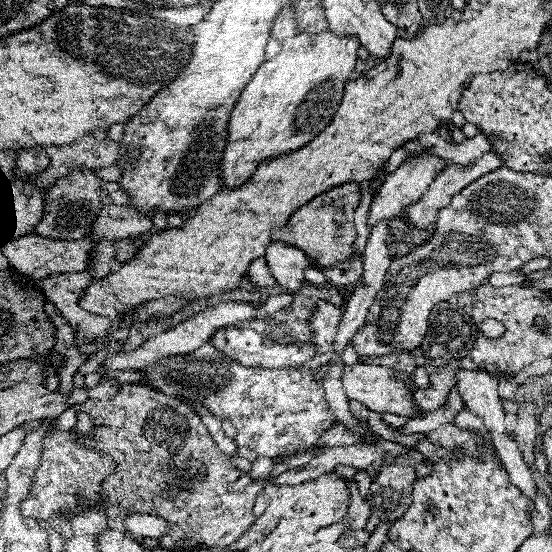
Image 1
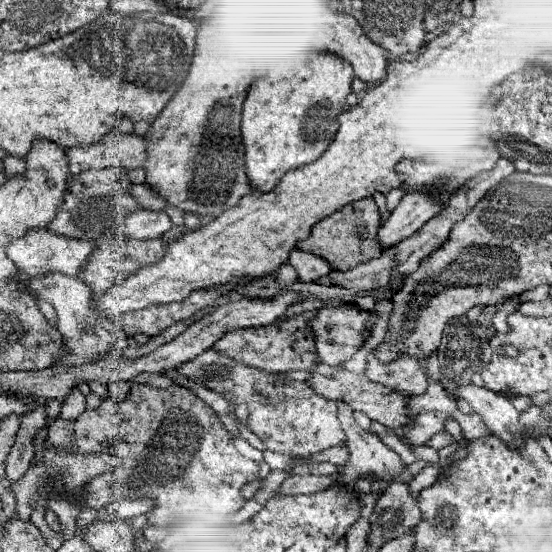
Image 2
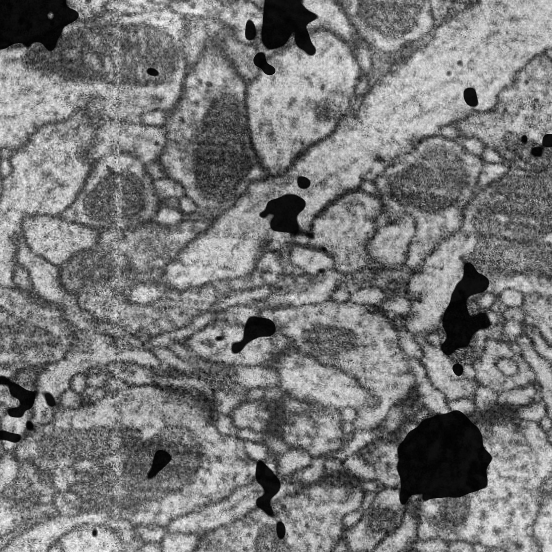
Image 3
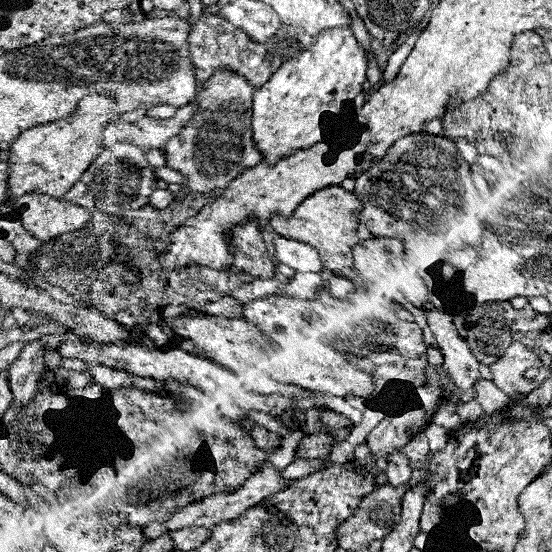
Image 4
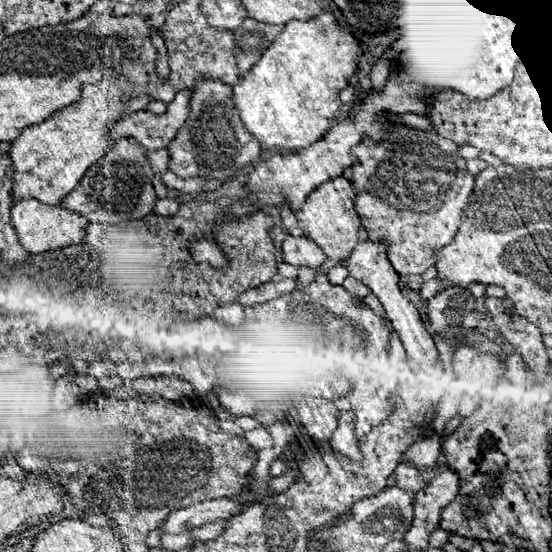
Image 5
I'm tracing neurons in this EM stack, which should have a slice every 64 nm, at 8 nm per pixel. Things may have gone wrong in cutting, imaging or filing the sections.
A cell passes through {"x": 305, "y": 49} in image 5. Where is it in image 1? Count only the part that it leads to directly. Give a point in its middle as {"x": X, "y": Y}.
{"x": 293, "y": 97}

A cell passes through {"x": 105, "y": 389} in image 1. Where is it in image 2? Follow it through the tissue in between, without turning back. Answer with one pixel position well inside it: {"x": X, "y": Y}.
{"x": 118, "y": 392}

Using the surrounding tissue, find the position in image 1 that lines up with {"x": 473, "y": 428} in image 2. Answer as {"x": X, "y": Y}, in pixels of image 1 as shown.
{"x": 458, "y": 413}

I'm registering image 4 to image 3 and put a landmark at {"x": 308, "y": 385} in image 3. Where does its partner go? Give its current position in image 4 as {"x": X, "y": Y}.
{"x": 326, "y": 376}

